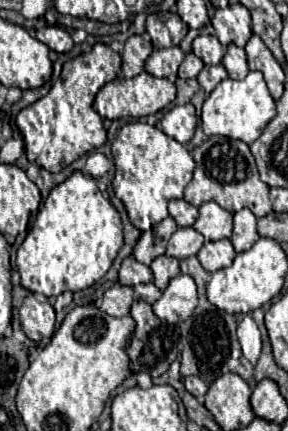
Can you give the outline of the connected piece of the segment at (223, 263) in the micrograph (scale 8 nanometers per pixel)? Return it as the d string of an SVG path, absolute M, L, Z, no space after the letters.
M228 238L216 240L216 242L206 242L202 246L202 250L198 252L198 260L208 272L216 272L220 268L230 266L234 258L236 258L236 252Z

